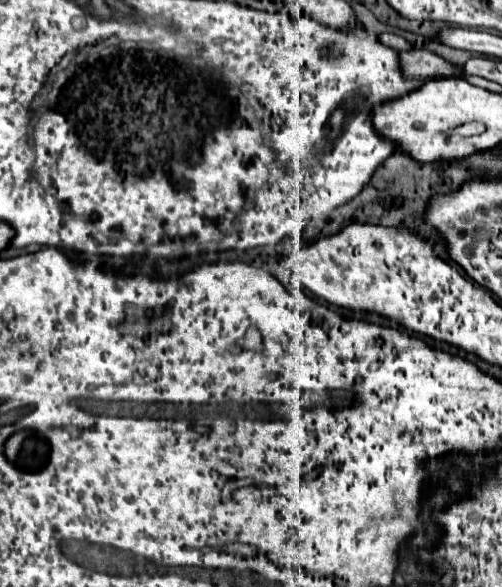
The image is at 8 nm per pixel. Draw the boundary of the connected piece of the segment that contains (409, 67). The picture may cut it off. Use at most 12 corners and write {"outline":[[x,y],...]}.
{"outline":[[429,50],[401,52],[407,76],[431,80],[459,66]]}

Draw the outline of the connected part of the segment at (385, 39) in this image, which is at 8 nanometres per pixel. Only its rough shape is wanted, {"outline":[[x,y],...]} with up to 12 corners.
{"outline":[[389,32],[378,35],[383,45],[398,51],[413,48],[404,38]]}

